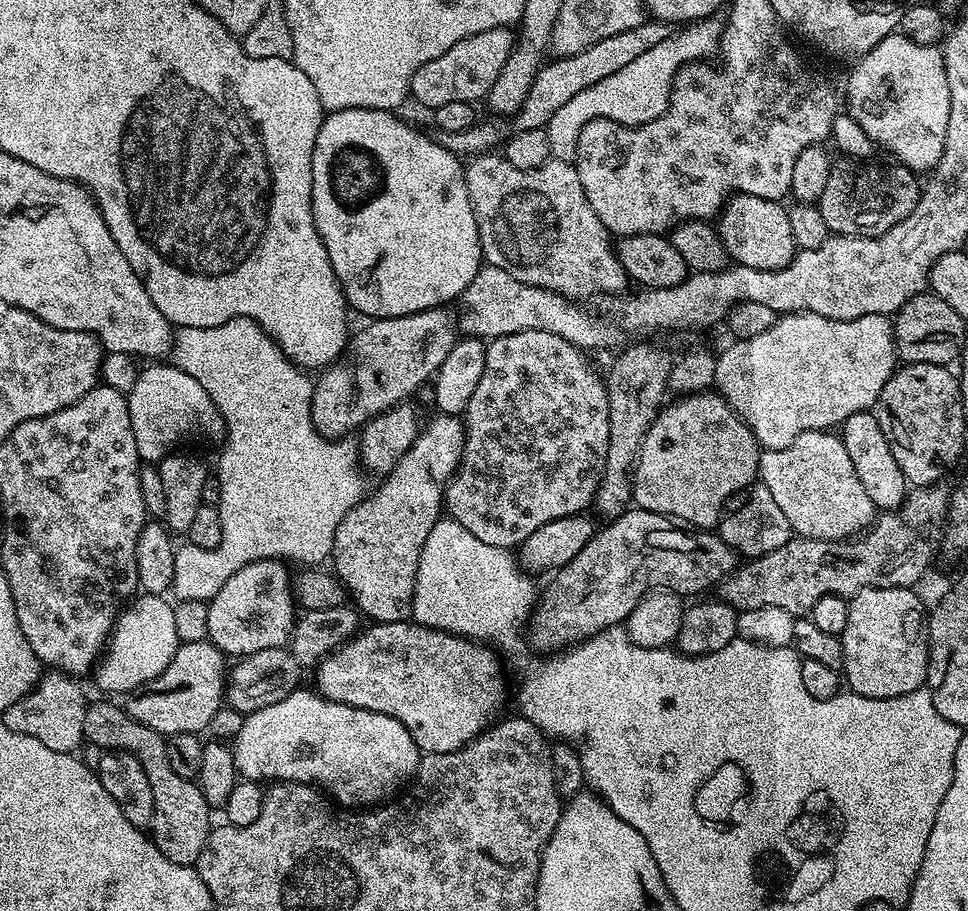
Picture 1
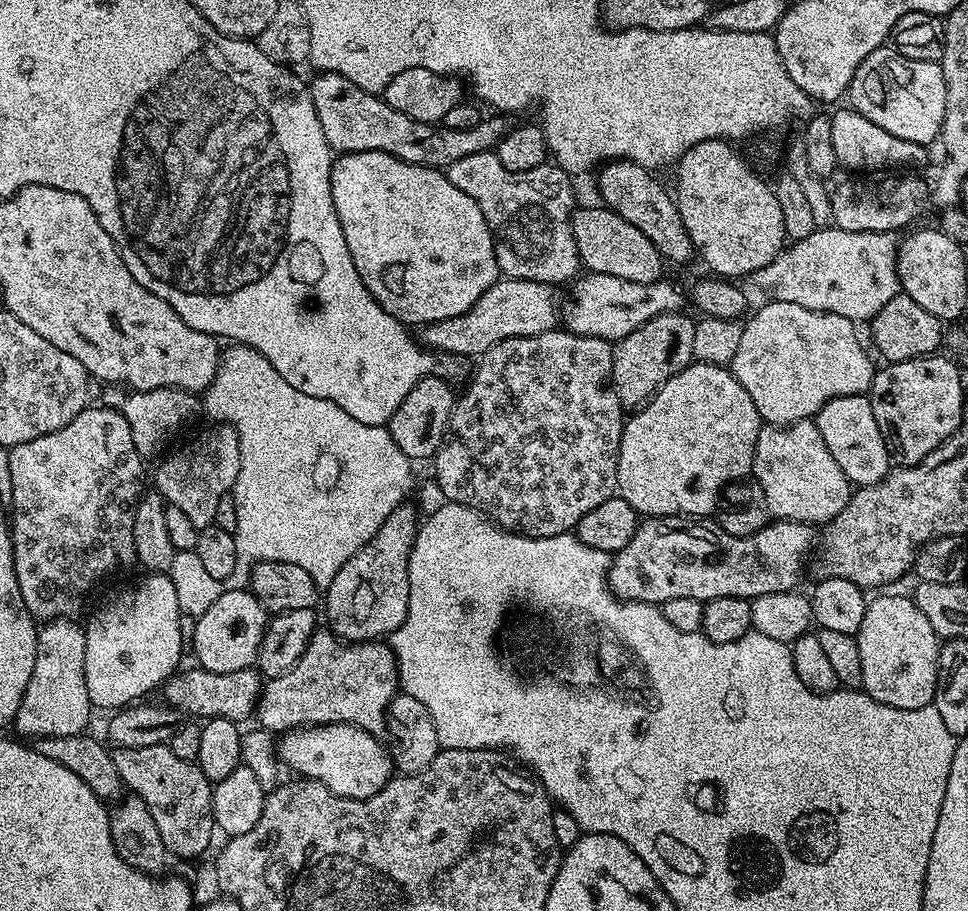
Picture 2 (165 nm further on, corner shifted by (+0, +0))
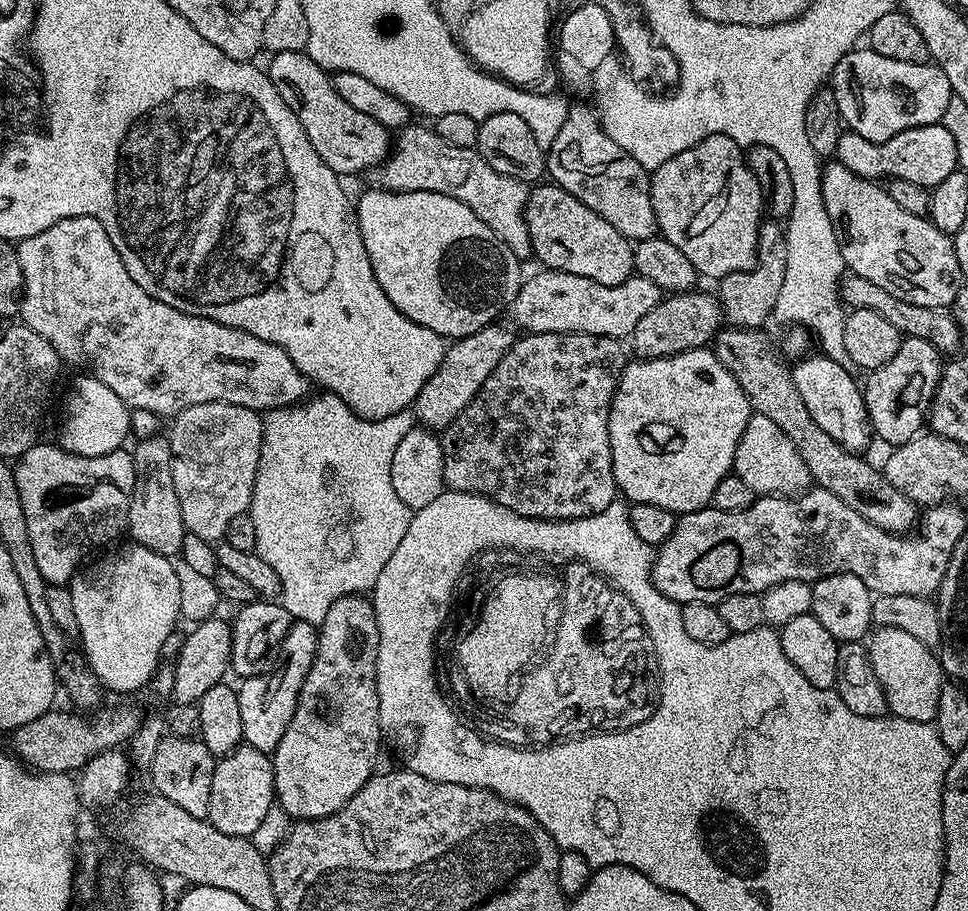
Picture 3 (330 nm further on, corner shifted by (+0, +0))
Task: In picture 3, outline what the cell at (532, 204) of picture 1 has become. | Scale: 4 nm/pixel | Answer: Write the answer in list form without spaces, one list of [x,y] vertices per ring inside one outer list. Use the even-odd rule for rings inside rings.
[[[412,122],[399,129],[397,136],[400,137],[397,140],[395,137],[394,147],[389,151],[387,160],[375,169],[375,183],[379,187],[390,192],[437,192],[450,198],[458,198],[458,202],[466,202],[466,206],[470,206],[470,210],[474,210],[474,214],[478,214],[478,218],[482,218],[482,222],[486,222],[486,226],[490,226],[490,230],[498,234],[500,241],[514,255],[521,258],[529,255],[530,245],[524,221],[524,208],[528,205],[530,188],[525,181],[498,174],[498,170],[494,170],[494,166],[490,166],[490,162],[486,162],[486,158],[482,158],[475,148],[459,148],[442,142],[442,138],[438,138],[438,134],[431,127],[419,128]]]

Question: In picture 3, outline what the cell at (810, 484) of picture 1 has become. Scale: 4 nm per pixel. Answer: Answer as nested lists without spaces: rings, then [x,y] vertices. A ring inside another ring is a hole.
[[[752,415],[746,422],[746,430],[742,430],[742,438],[738,438],[738,450],[734,450],[732,472],[750,490],[761,496],[795,497],[803,494],[810,487],[810,477],[806,462],[802,462],[802,454],[798,454],[798,446],[778,430],[778,425],[770,422],[765,416]]]

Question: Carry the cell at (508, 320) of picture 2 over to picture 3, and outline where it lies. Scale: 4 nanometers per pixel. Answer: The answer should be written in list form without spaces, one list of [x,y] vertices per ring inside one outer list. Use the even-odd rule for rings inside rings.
[[[540,270],[537,276],[523,281],[518,294],[512,300],[511,323],[525,333],[533,332],[581,332],[595,336],[613,338],[631,337],[634,326],[644,314],[650,314],[662,298],[662,293],[650,278],[638,275],[618,286],[602,286],[590,278],[578,274],[566,274],[551,270]]]

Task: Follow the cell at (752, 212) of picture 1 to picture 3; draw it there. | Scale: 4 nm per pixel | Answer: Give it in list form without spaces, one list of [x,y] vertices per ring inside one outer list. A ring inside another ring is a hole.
[[[726,134],[702,138],[702,142],[682,150],[682,154],[674,154],[670,162],[662,162],[662,166],[651,173],[650,179],[652,185],[648,193],[654,206],[659,235],[678,246],[678,250],[690,258],[692,267],[701,277],[709,276],[712,282],[719,282],[724,276],[745,272],[756,265],[756,250],[760,247],[758,234],[766,205],[762,190],[748,165],[745,149],[734,142],[734,138]]]

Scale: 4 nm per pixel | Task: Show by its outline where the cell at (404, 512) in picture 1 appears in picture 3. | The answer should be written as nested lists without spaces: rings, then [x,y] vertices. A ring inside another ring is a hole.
[[[364,594],[338,598],[338,602],[330,606],[324,621],[318,625],[316,657],[310,666],[310,674],[306,674],[306,682],[302,682],[294,718],[290,718],[286,734],[282,734],[276,751],[271,753],[278,808],[293,816],[293,821],[326,818],[342,810],[342,806],[346,806],[346,802],[350,802],[350,798],[354,798],[354,794],[358,794],[358,790],[362,790],[365,782],[377,771],[376,759],[380,756],[382,737],[378,714],[377,662],[378,622],[371,599]]]

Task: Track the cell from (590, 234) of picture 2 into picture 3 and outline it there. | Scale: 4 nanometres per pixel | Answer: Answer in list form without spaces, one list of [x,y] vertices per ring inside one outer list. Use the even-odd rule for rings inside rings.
[[[540,182],[529,191],[524,221],[531,255],[536,255],[545,269],[578,274],[602,286],[618,286],[635,273],[633,241],[618,234],[606,218],[594,214],[590,206],[578,202],[574,194],[562,190],[557,184]]]

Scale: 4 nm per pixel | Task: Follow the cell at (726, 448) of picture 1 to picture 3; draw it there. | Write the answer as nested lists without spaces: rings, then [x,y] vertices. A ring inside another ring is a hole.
[[[708,346],[686,350],[673,356],[659,356],[653,360],[636,358],[633,361],[633,364],[632,361],[625,363],[624,373],[620,376],[616,393],[612,399],[610,418],[608,419],[610,450],[612,451],[612,465],[614,466],[617,489],[623,495],[625,492],[632,504],[662,506],[677,514],[696,512],[699,508],[709,507],[714,498],[714,490],[718,490],[718,482],[722,482],[722,478],[726,478],[732,472],[734,450],[738,450],[738,438],[742,438],[742,430],[746,430],[746,422],[754,415],[742,386],[738,386],[734,374],[730,374],[730,370],[726,370],[726,366],[722,366],[722,362],[717,358],[715,351]]]

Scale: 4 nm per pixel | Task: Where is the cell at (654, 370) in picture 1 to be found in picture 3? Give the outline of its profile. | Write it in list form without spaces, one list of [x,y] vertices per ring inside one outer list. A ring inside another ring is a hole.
[[[693,290],[691,292],[678,292],[675,294],[665,295],[658,302],[658,306],[654,306],[654,310],[650,310],[650,314],[644,314],[638,326],[634,326],[630,343],[636,351],[637,357],[653,360],[659,356],[673,356],[679,352],[686,350],[694,350],[695,348],[705,347],[715,337],[716,333],[722,328],[722,309],[720,301],[715,295],[712,296],[708,292],[700,292],[701,290]]]

